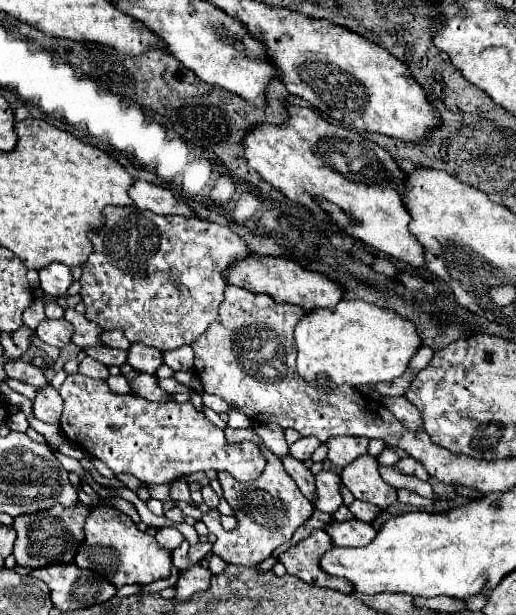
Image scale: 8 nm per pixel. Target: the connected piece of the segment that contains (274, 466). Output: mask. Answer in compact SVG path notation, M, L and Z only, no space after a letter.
M226 427L224 433L226 433L226 439L229 443L250 440L254 441L256 445L262 445L260 449L266 455L268 463L266 463L264 473L256 481L252 481L252 483L238 483L226 471L218 473L218 481L222 483L222 497L228 501L228 505L232 507L232 511L236 515L236 521L238 521L234 531L226 531L220 525L220 521L218 521L220 513L216 509L210 509L208 513L204 513L202 521L208 527L208 531L216 535L216 541L214 541L214 545L210 549L212 555L218 555L226 563L244 565L244 567L256 567L266 557L270 557L272 551L278 545L286 543L300 525L304 525L304 521L312 515L314 507L300 493L300 489L294 485L294 479L290 479L290 475L284 471L284 465L282 465L280 457L274 455L262 443L262 439L254 433L254 429L232 429L232 427Z

